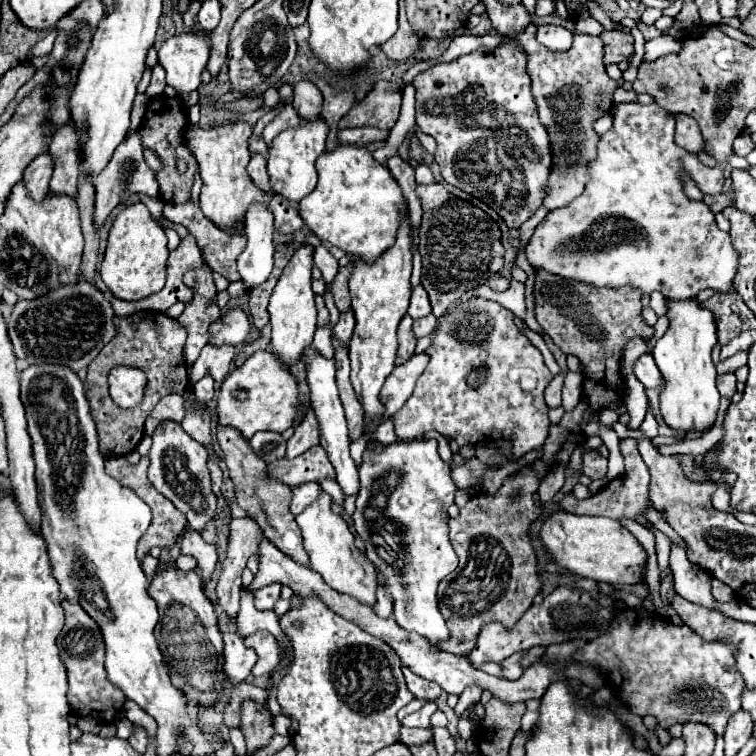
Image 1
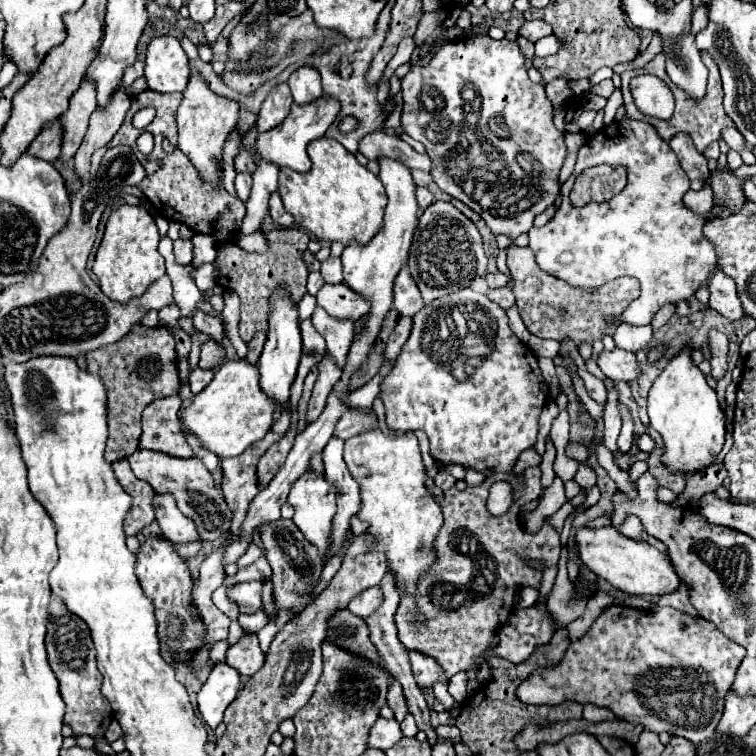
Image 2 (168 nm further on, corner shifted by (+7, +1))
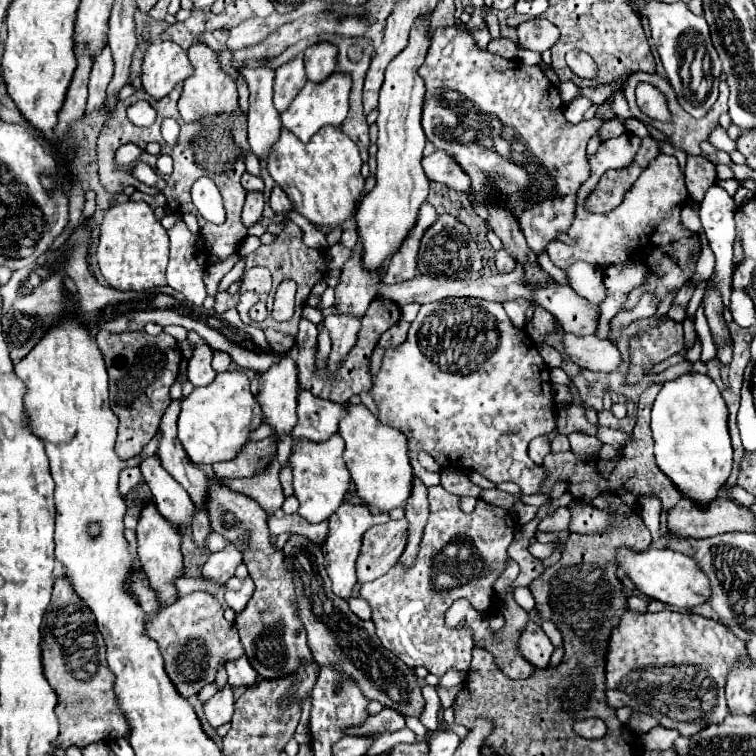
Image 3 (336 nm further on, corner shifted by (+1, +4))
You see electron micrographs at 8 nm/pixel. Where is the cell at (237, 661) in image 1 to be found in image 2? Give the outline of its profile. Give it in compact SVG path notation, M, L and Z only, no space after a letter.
M218 662L212 668L206 684L198 692L198 712L212 730L222 722L224 710L236 698L240 684L242 676L234 668L228 668L226 662Z

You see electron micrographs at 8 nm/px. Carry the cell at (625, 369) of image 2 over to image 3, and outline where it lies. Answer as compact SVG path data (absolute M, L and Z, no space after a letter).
M572 333L562 335L564 353L570 361L590 371L616 371L620 367L620 353L610 341L602 341L596 335L578 337Z

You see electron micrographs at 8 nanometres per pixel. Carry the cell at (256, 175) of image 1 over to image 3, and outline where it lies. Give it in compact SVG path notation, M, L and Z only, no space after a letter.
M248 193L244 209L242 209L242 225L244 227L256 225L260 221L260 217L262 217L262 209L264 209L262 193Z

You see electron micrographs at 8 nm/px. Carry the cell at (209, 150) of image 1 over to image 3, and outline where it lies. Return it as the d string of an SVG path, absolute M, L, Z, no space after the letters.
M196 41L188 49L188 57L190 57L190 63L194 67L194 73L184 81L184 89L182 89L182 95L178 99L178 111L180 111L182 119L192 123L192 121L198 121L210 113L232 113L238 107L236 83L226 71L222 71L220 61L218 61L218 53L214 49L210 49L208 45Z

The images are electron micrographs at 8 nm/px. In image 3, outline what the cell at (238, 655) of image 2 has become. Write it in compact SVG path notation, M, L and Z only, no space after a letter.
M242 655L242 657L236 659L236 661L228 661L226 673L228 673L228 685L230 685L232 689L236 689L236 687L248 687L248 685L252 685L252 683L256 681L256 677L258 677L256 671L252 669L252 665L248 663L246 655Z

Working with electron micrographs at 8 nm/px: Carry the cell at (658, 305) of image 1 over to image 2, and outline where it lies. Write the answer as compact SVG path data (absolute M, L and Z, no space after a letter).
M695 299L695 303L692 303L691 301L680 301L676 303L676 314L679 316L687 316L689 314L698 312L700 310L704 310L708 308L707 306L704 306L703 304L701 304L700 302L698 302Z

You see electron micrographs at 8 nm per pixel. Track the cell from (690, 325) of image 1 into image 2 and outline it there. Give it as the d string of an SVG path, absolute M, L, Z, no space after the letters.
M686 344L678 354L674 354L654 380L648 394L650 426L660 432L666 446L662 462L668 468L682 470L686 474L712 464L714 456L724 446L726 434L726 418L716 400L716 392L708 386L700 368L692 362L692 350L694 348Z

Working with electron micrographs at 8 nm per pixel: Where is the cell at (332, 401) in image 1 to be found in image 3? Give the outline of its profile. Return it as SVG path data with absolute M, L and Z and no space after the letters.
M348 493L346 499L342 501L340 509L330 517L330 531L328 537L322 545L322 553L324 553L324 561L326 561L326 571L332 579L332 591L344 599L350 601L354 595L354 585L356 585L356 559L360 555L360 545L362 545L362 535L366 529L370 529L376 523L386 523L390 517L386 513L380 515L372 515L370 509L366 505L350 505L348 497L356 495L356 493Z

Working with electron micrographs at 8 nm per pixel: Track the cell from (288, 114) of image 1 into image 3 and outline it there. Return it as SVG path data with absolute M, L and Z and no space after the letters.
M296 55L292 61L276 69L276 83L274 83L274 107L282 113L290 101L300 93L306 83L304 71L304 57Z

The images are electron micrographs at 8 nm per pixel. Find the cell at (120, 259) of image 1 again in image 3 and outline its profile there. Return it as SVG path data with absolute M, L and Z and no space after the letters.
M126 201L110 207L100 223L98 265L106 283L120 291L146 291L166 285L168 265L168 233L154 215L154 209L144 201Z

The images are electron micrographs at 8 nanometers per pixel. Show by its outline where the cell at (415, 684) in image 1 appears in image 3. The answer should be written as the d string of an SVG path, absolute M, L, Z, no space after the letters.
M384 707L378 715L368 717L364 721L364 725L360 725L358 729L350 729L348 735L374 737L374 735L380 735L380 733L394 733L394 731L400 731L400 729L404 729L404 717L398 711Z

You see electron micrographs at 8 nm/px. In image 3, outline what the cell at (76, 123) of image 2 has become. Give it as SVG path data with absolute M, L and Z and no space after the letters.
M106 45L100 55L96 55L94 59L94 67L90 73L90 95L88 95L88 105L86 105L86 113L92 113L94 109L98 109L102 105L102 101L106 99L106 87L112 81L112 73L114 73L114 59L110 53L110 47Z

